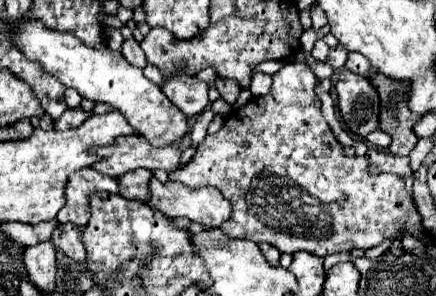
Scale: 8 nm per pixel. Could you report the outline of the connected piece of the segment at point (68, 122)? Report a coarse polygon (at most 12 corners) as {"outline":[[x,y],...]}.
{"outline":[[82,107],[66,109],[54,121],[58,131],[82,125],[92,111]]}

